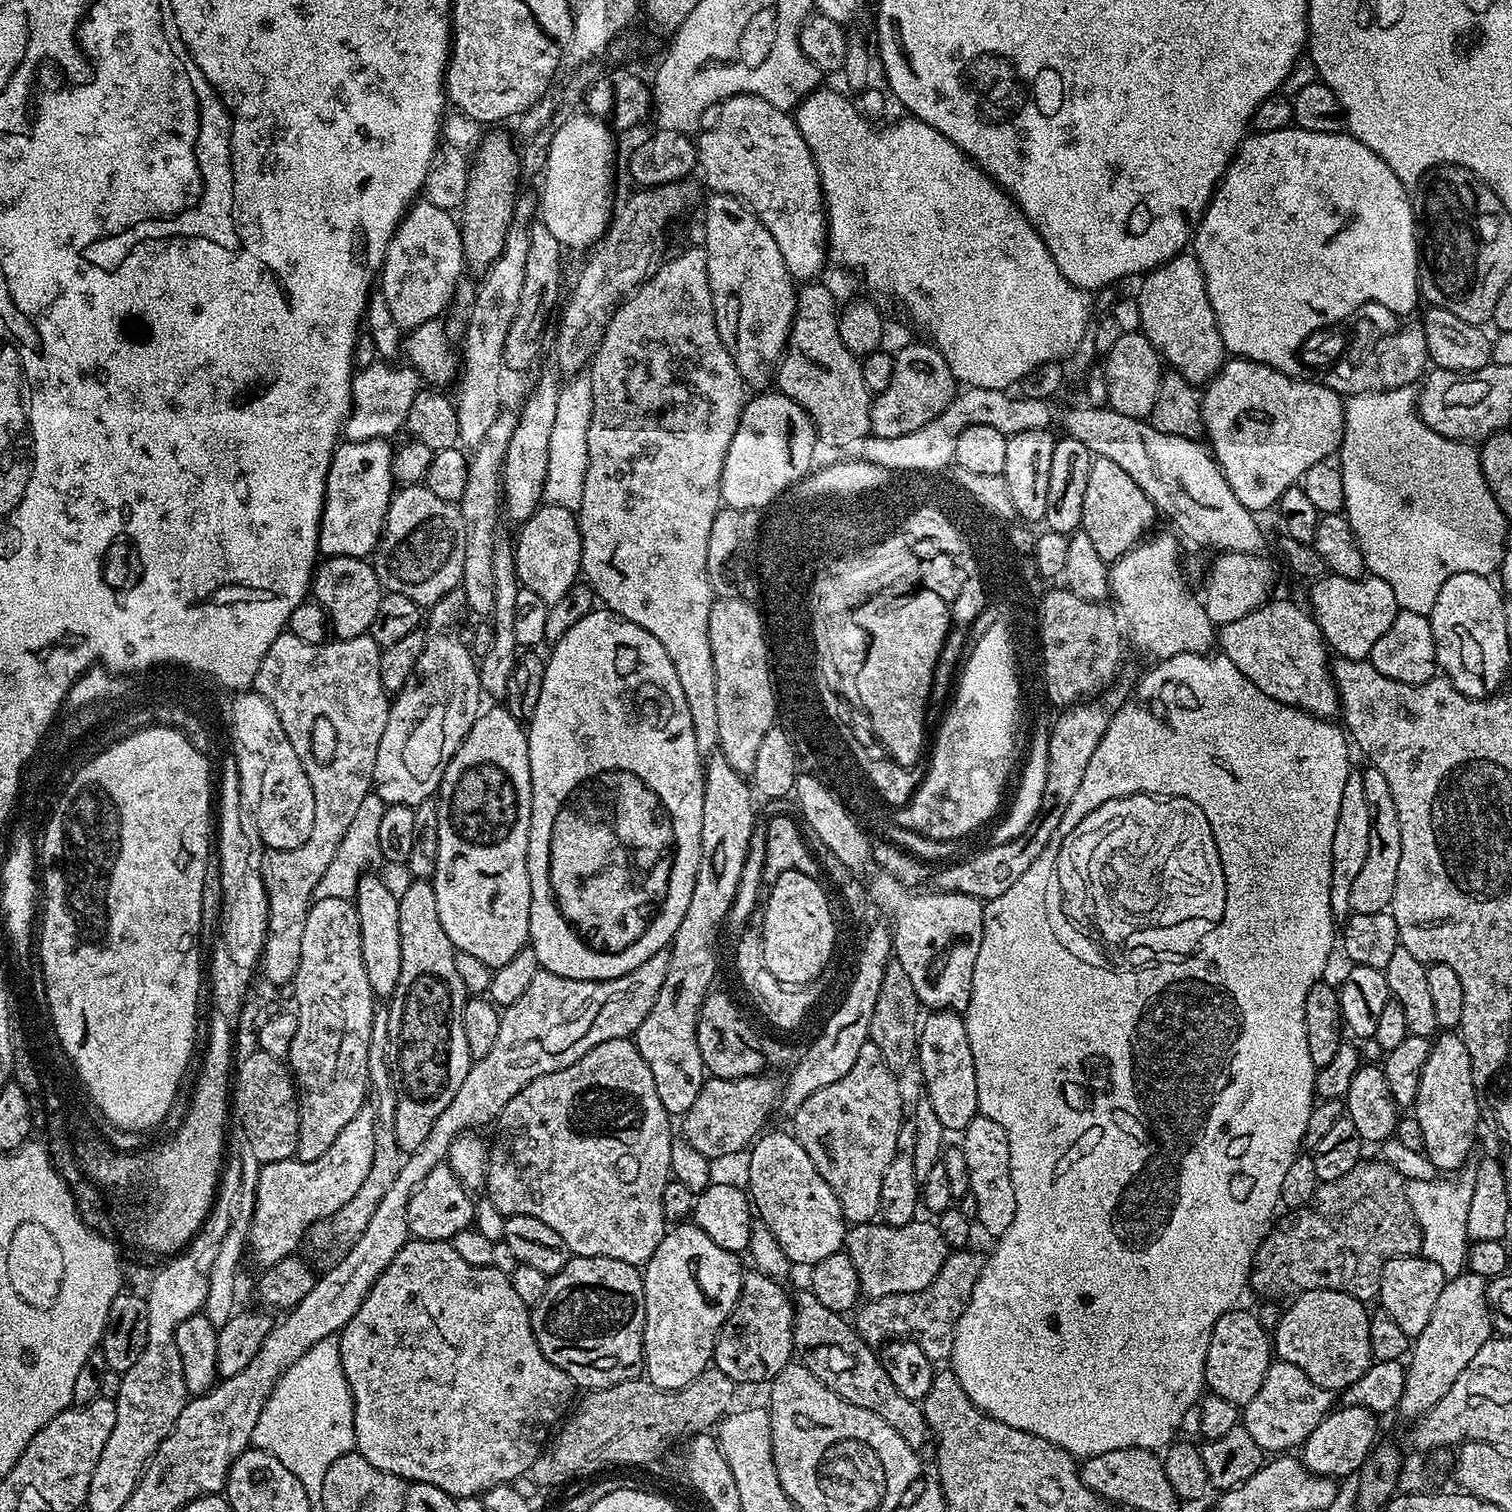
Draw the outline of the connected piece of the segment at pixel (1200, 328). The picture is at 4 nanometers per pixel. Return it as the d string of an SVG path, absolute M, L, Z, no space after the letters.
M1185 250L1178 256L1171 256L1165 264L1152 269L1143 277L1140 284L1140 309L1142 310L1142 322L1140 331L1165 361L1168 360L1175 371L1180 372L1193 386L1207 385L1220 372L1226 359L1226 349L1222 342L1222 334L1218 322L1214 318L1214 310L1210 306L1210 298L1206 290L1206 278L1198 258L1191 251Z

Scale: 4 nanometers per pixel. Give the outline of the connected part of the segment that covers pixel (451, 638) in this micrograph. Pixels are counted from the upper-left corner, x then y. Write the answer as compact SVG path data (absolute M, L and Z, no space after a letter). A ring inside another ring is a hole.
M436 632L427 637L424 649L418 658L414 674L406 686L395 693L388 710L386 730L378 746L378 758L374 762L372 783L378 798L389 804L421 804L437 795L450 758L462 746L466 734L474 726L476 717L482 711L482 693L480 690L480 669L477 657L473 656L471 647L464 644L452 632Z

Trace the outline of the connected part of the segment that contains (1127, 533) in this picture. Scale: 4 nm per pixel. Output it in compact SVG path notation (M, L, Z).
M1097 456L1093 459L1090 478L1086 478L1086 499L1082 501L1082 530L1090 534L1098 558L1106 562L1123 558L1153 531L1152 523L1156 519L1156 503L1141 490L1134 478L1130 478L1130 474L1126 474L1126 470L1122 470L1122 466L1110 462L1110 458Z

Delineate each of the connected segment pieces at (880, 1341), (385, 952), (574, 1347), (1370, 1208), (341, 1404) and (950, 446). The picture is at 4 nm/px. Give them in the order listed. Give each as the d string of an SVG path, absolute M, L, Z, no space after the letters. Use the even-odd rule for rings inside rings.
M956 1258L949 1259L942 1266L938 1278L930 1282L928 1288L921 1292L914 1292L906 1296L884 1296L881 1300L868 1300L855 1313L854 1327L861 1338L873 1346L883 1346L890 1340L907 1338L920 1346L920 1349L933 1362L947 1361L950 1356L949 1349L936 1344L940 1339L951 1337L954 1325L964 1311L968 1296L972 1293L974 1272L964 1268L964 1264Z
M367 874L358 882L354 903L362 938L362 966L366 966L366 978L370 978L370 990L373 997L391 998L398 986L398 974L402 974L402 933L398 930L400 897L390 894L379 875Z
M573 1256L572 1259L566 1262L566 1266L562 1266L562 1270L556 1276L549 1279L548 1285L546 1286L546 1295L542 1298L542 1302L538 1302L536 1307L531 1309L530 1312L532 1317L532 1329L536 1335L538 1346L542 1350L542 1354L546 1354L546 1358L550 1362L554 1362L554 1366L558 1366L558 1370L570 1374L572 1383L584 1390L612 1387L625 1380L635 1380L641 1375L644 1366L645 1314L644 1277L641 1269L635 1264L627 1264L618 1258L602 1258L601 1256Z
M1361 1159L1359 1164L1354 1166L1354 1170L1350 1170L1350 1174L1342 1174L1342 1178L1337 1180L1325 1180L1317 1188L1315 1194L1312 1195L1312 1201L1305 1204L1303 1208L1297 1208L1291 1214L1281 1215L1275 1221L1274 1227L1269 1232L1268 1237L1260 1243L1260 1248L1256 1252L1256 1257L1252 1263L1252 1274L1250 1277L1251 1291L1256 1291L1258 1295L1276 1296L1279 1292L1284 1292L1293 1284L1296 1290L1309 1292L1310 1290L1318 1290L1319 1288L1329 1288L1330 1290L1338 1290L1350 1294L1354 1298L1365 1302L1375 1301L1380 1294L1380 1275L1386 1266L1386 1262L1390 1262L1399 1256L1414 1256L1420 1252L1422 1246L1422 1234L1418 1222L1414 1218L1414 1210L1410 1210L1410 1202L1408 1201L1408 1185L1406 1176L1403 1176L1398 1169L1392 1164L1383 1164L1380 1160Z
M329 1338L318 1341L298 1362L291 1364L278 1378L273 1386L272 1393L264 1404L262 1414L258 1414L258 1422L254 1426L252 1444L262 1449L263 1452L274 1454L298 1482L306 1490L313 1506L320 1504L322 1498L322 1482L326 1482L326 1470L342 1454L353 1451L356 1447L356 1435L354 1434L354 1406L352 1405L352 1391L348 1389L348 1379L342 1370L342 1358L340 1357L339 1339Z
M961 387L956 397L922 430L914 434L902 434L902 438L878 438L869 435L859 445L859 455L865 461L877 464L878 467L896 472L943 473L947 464L956 459L956 439L962 430L970 430L970 426L994 426L1003 436L1013 436L1022 430L1051 429L1052 404L1038 398L1021 398L1003 388L970 388Z

